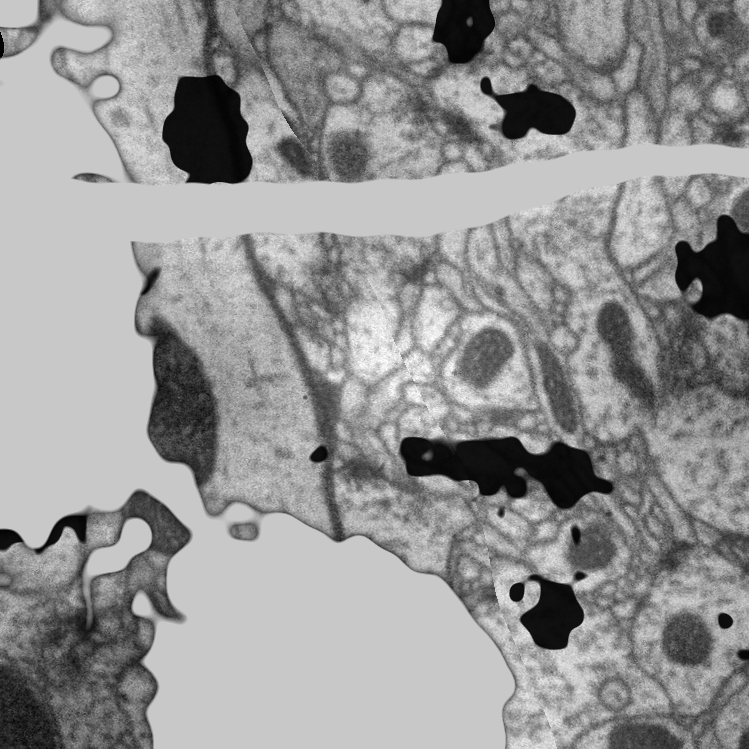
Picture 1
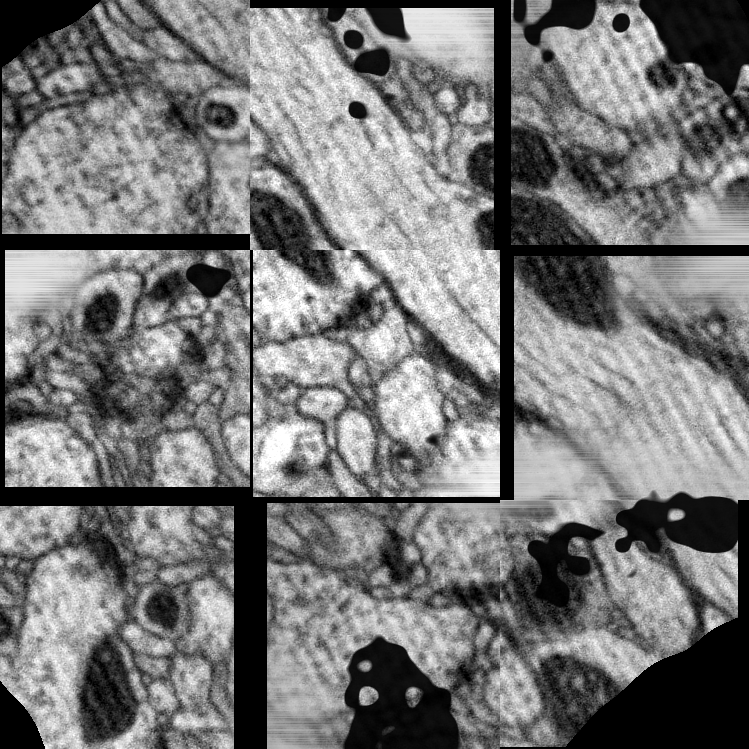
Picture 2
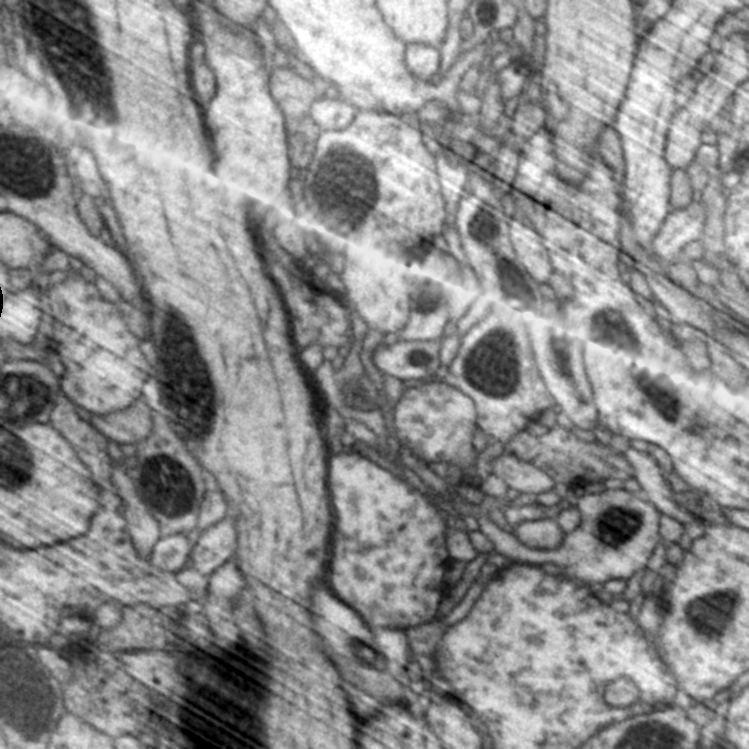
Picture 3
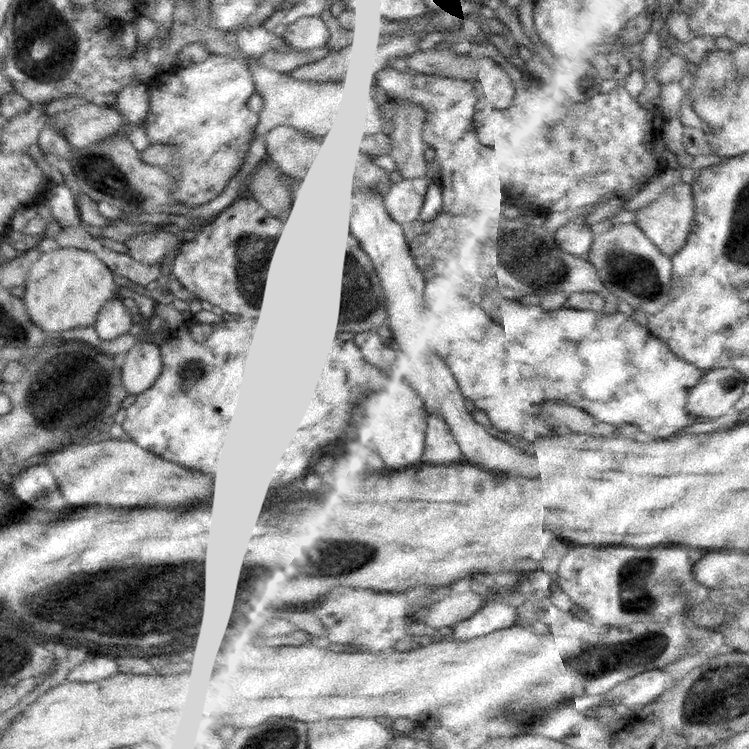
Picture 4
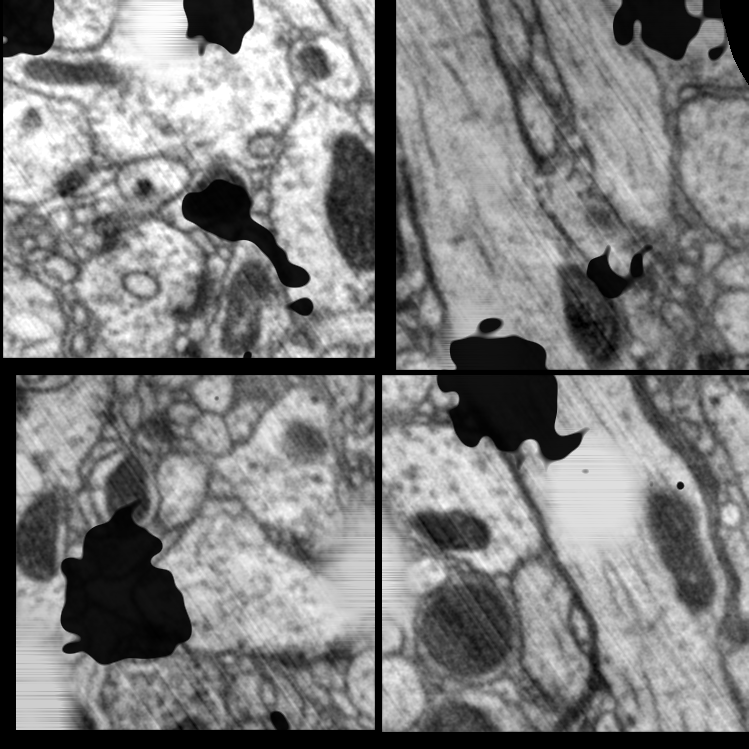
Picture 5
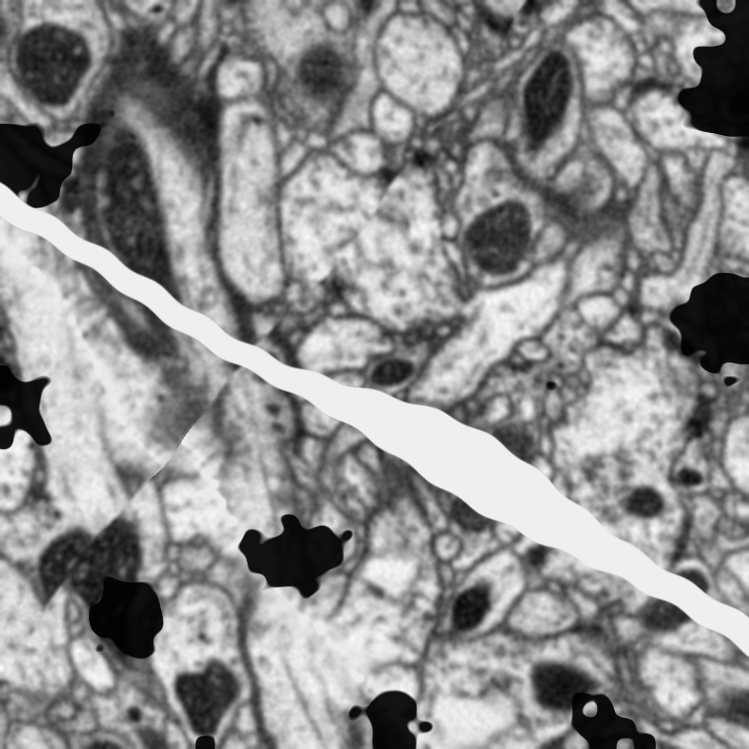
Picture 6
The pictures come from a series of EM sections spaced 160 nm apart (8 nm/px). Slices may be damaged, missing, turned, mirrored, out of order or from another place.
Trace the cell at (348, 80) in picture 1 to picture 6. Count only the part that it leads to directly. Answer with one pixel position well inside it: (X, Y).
(362, 152)

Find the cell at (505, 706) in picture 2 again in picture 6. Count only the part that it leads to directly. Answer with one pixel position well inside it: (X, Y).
(418, 59)

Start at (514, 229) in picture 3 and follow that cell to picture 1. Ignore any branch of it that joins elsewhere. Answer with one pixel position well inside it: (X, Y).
(539, 287)

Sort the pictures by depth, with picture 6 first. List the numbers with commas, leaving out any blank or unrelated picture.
6, 4, 5, 2, 1, 3

